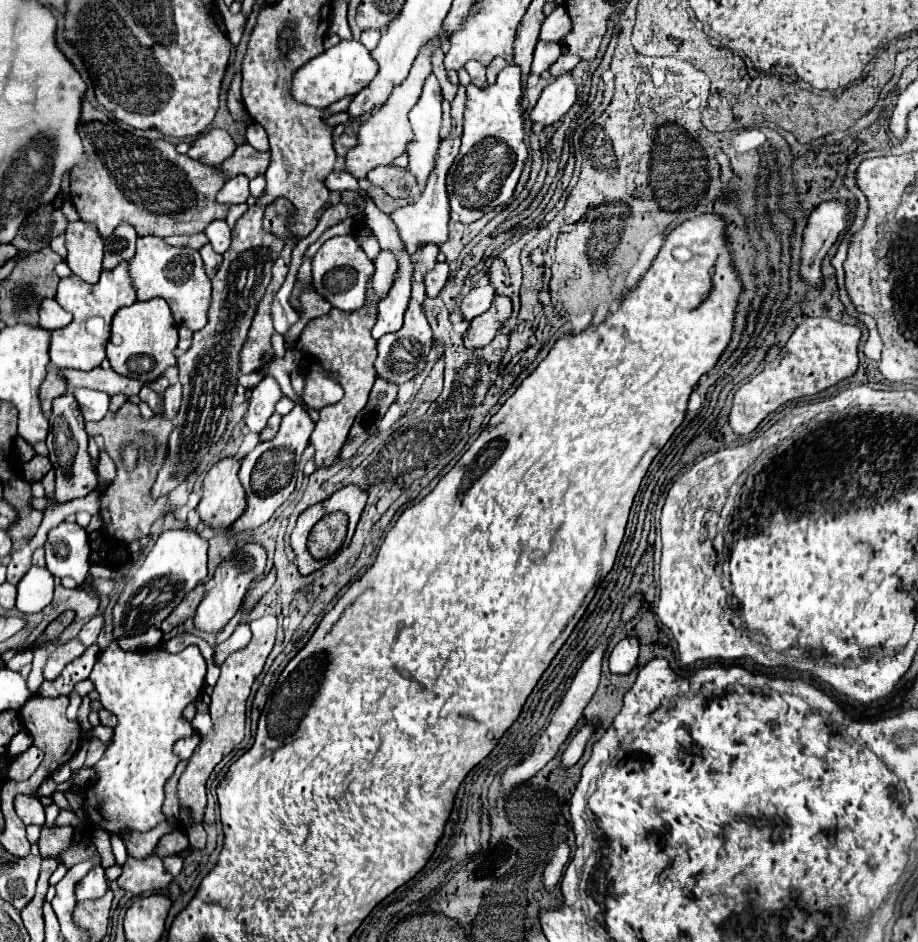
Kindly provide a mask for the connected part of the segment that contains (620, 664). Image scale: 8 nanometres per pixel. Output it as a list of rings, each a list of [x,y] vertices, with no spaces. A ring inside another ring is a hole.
[[[634,635],[624,637],[610,653],[610,671],[616,675],[626,675],[634,669],[638,659],[638,639]]]

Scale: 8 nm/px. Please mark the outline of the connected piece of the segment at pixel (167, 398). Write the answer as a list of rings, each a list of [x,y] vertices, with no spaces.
[[[180,383],[170,385],[170,387],[164,391],[162,399],[164,399],[164,415],[166,415],[168,419],[174,419],[176,413],[178,413],[178,409],[180,409],[180,401],[182,401],[182,385],[180,385]]]

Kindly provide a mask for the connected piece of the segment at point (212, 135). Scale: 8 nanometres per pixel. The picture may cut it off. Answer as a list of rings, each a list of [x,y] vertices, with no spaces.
[[[210,129],[208,133],[200,135],[190,151],[188,157],[206,163],[206,165],[220,165],[222,161],[226,161],[236,149],[236,143],[232,141],[232,137],[228,135],[228,131],[224,129]]]

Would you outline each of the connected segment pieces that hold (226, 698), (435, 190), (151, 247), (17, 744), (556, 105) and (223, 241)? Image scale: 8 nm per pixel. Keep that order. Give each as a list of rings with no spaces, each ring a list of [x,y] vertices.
[[[266,615],[260,617],[256,621],[250,621],[250,629],[252,629],[252,641],[248,647],[232,653],[224,663],[222,663],[222,673],[220,679],[214,687],[212,693],[212,701],[210,701],[210,715],[212,715],[212,723],[214,729],[210,731],[210,735],[206,735],[200,743],[200,747],[194,751],[194,755],[188,761],[186,771],[182,773],[180,781],[178,781],[178,797],[180,797],[180,805],[182,811],[190,811],[192,813],[192,823],[186,825],[186,835],[190,839],[190,845],[194,849],[204,849],[206,847],[206,831],[203,827],[204,807],[206,807],[206,781],[212,773],[212,769],[244,739],[244,711],[246,711],[246,699],[250,695],[250,687],[256,681],[256,677],[262,673],[264,663],[274,647],[274,639],[276,639],[276,617],[274,615]]]
[[[460,85],[458,87],[458,95],[452,101],[452,133],[446,141],[440,143],[440,151],[438,151],[438,161],[436,161],[436,169],[432,171],[426,189],[420,193],[420,199],[400,207],[396,211],[390,213],[390,219],[394,221],[398,235],[404,243],[404,249],[408,253],[414,253],[420,245],[431,243],[434,245],[442,245],[448,241],[448,221],[450,221],[450,205],[448,205],[448,195],[446,195],[446,175],[450,165],[454,163],[458,149],[460,149],[460,137],[462,137],[462,123],[464,123],[464,109],[466,109],[466,87]]]
[[[140,237],[136,243],[136,257],[130,261],[128,273],[140,301],[162,297],[170,305],[176,325],[192,331],[200,331],[206,325],[210,307],[210,279],[204,273],[198,251],[172,247],[160,237]]]
[[[25,729],[18,732],[10,741],[9,750],[22,754],[31,745],[33,745],[33,737]]]
[[[566,71],[542,91],[536,107],[530,111],[532,123],[552,125],[574,105],[576,97],[578,97],[578,85],[572,77],[572,71]]]
[[[212,221],[212,225],[208,225],[204,233],[216,253],[224,253],[230,247],[230,227],[226,225],[226,221]]]

